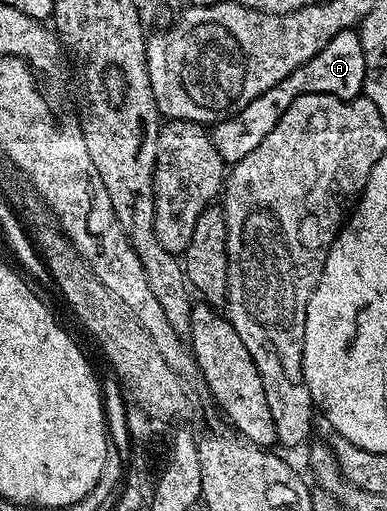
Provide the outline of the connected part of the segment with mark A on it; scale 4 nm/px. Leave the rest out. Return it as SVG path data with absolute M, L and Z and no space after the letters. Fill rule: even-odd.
M346 31L335 35L335 39L331 39L331 43L323 47L323 51L319 51L319 55L307 59L307 63L291 71L287 79L275 83L275 87L263 91L263 95L251 99L251 103L247 103L243 111L216 122L211 129L215 151L219 151L219 155L227 163L235 163L243 159L243 155L251 155L251 151L255 151L255 147L259 147L259 143L263 143L263 139L271 135L271 127L275 127L275 123L283 119L283 111L287 111L287 107L291 107L295 99L312 93L330 93L344 101L352 101L353 98L362 96L364 88L365 60L360 32Z

